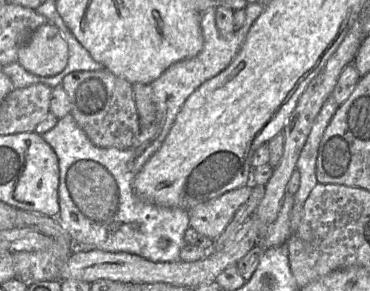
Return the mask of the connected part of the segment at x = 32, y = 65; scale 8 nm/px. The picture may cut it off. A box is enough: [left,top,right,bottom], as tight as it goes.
[17,23,68,77]

